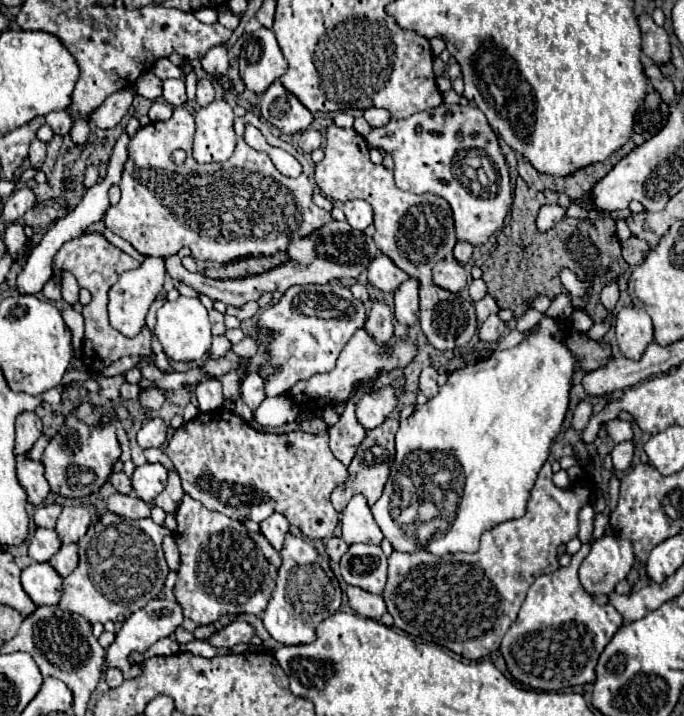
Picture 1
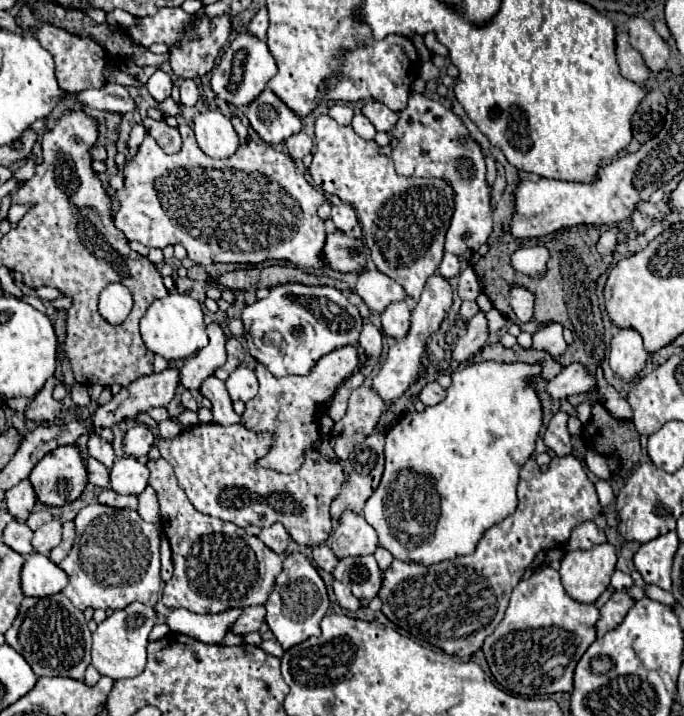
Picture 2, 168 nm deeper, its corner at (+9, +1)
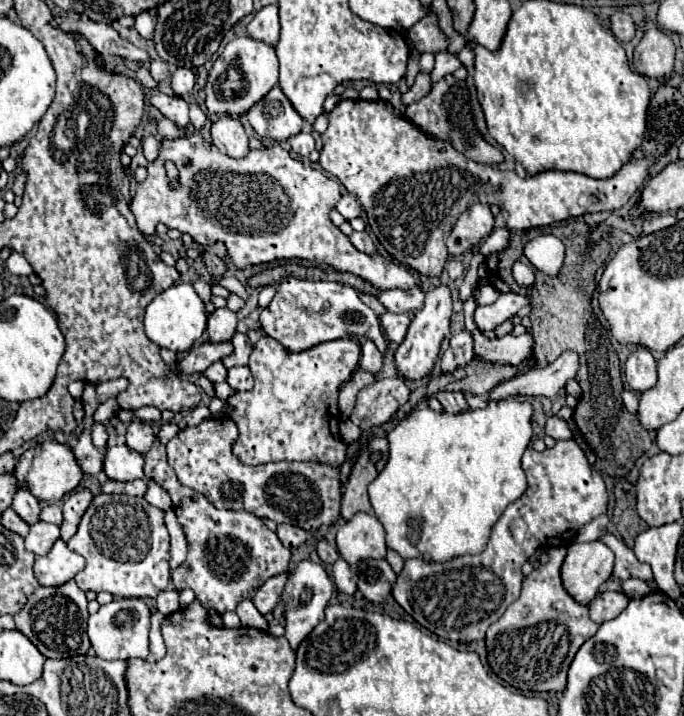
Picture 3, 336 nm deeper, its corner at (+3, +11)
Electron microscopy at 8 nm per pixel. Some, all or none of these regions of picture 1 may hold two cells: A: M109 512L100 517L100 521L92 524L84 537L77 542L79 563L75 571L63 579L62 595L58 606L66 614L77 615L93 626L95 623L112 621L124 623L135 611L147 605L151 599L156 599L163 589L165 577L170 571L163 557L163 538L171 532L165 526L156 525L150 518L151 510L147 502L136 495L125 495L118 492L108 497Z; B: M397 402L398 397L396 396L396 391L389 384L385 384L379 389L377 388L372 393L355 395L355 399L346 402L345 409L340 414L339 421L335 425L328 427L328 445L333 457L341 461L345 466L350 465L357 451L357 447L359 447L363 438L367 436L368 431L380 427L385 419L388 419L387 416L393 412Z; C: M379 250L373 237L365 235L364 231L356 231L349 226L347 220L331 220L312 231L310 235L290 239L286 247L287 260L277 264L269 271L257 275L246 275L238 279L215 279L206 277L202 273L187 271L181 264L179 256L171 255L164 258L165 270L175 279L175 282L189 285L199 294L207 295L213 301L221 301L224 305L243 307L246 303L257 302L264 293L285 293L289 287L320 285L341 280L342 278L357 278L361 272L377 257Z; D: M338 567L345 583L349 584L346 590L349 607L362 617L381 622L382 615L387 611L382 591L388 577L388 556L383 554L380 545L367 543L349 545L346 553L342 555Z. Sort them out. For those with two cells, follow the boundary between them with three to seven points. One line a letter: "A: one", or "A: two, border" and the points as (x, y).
A: two, border (109, 512), (127, 519), (149, 518)
B: two, border (353, 400), (356, 420), (367, 431)
C: one
D: two, border (349, 586), (356, 585), (369, 592), (381, 594)

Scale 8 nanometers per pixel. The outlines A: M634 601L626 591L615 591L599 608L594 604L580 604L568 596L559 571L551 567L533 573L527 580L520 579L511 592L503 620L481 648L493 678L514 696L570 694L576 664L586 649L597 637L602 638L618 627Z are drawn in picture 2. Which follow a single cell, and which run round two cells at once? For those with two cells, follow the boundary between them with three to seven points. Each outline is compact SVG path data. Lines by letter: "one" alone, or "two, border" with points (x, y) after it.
A: two, border (599, 608), (599, 617), (593, 626), (597, 636)

